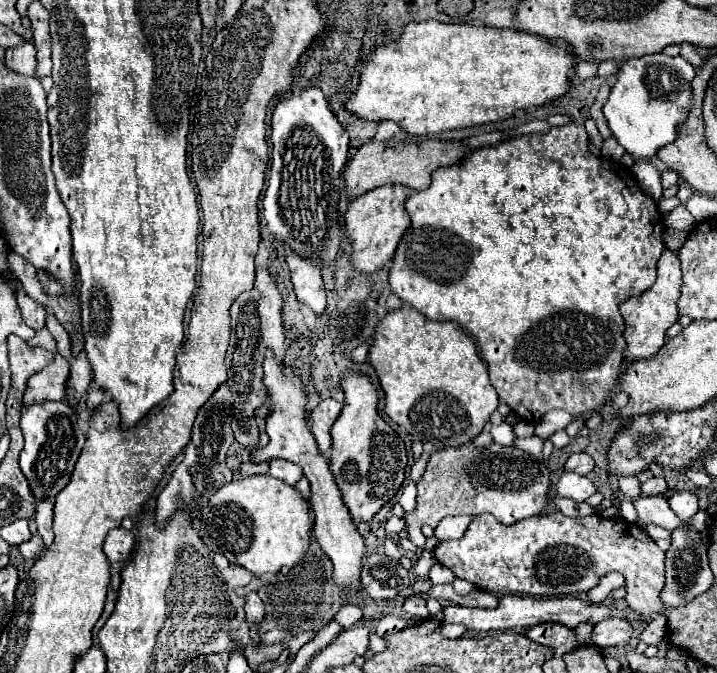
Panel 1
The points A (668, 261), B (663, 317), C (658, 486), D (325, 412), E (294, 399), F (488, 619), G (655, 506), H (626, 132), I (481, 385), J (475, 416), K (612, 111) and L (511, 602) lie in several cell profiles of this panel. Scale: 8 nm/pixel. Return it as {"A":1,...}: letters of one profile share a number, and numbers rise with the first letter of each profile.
{"A":1,"B":1,"C":2,"D":3,"E":4,"F":5,"G":6,"H":7,"I":8,"J":8,"K":7,"L":5}

